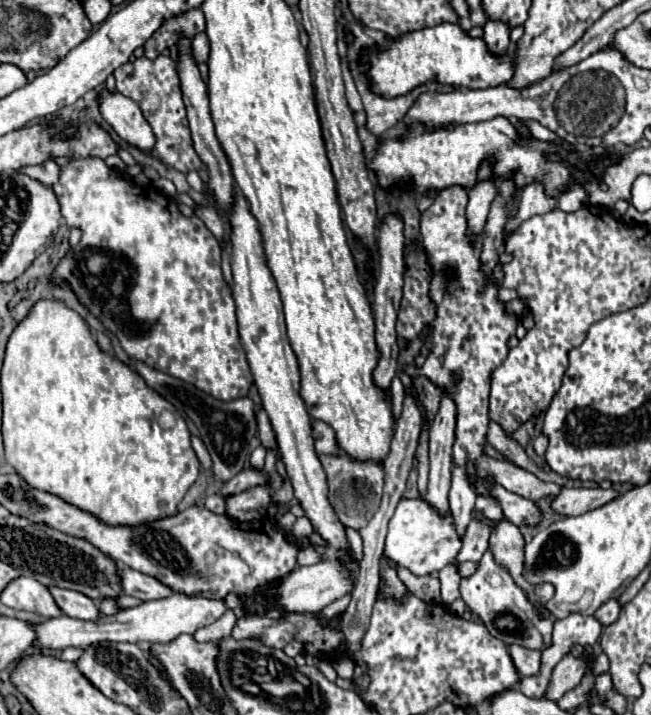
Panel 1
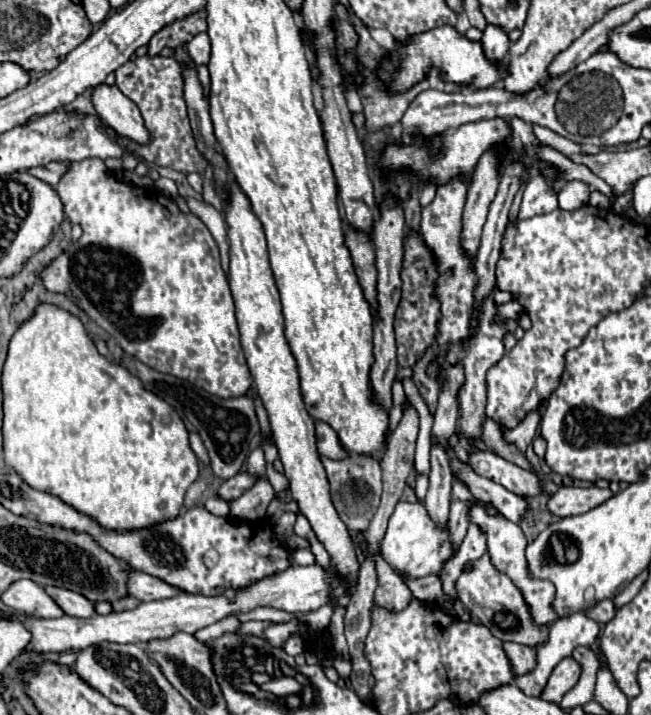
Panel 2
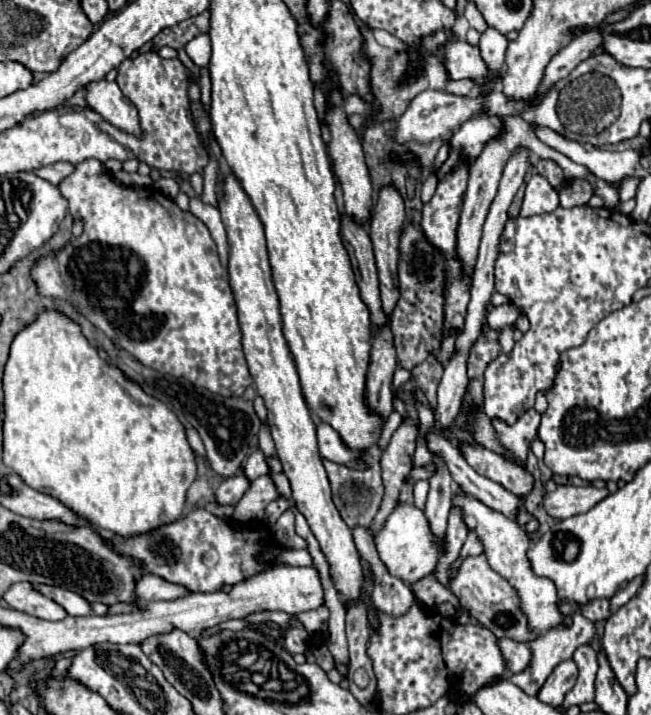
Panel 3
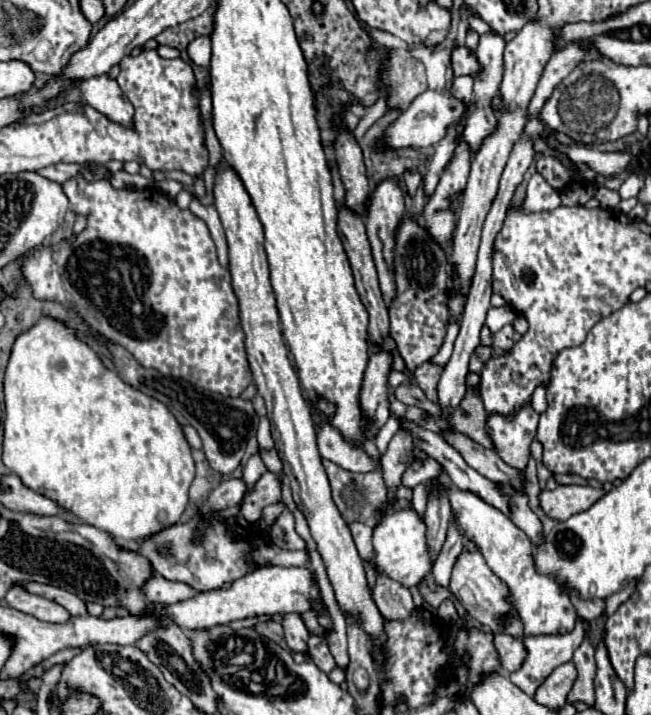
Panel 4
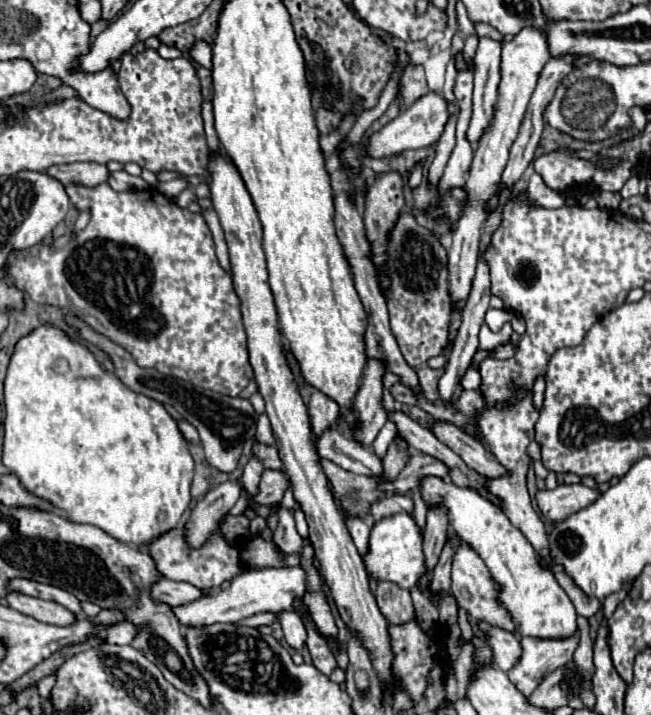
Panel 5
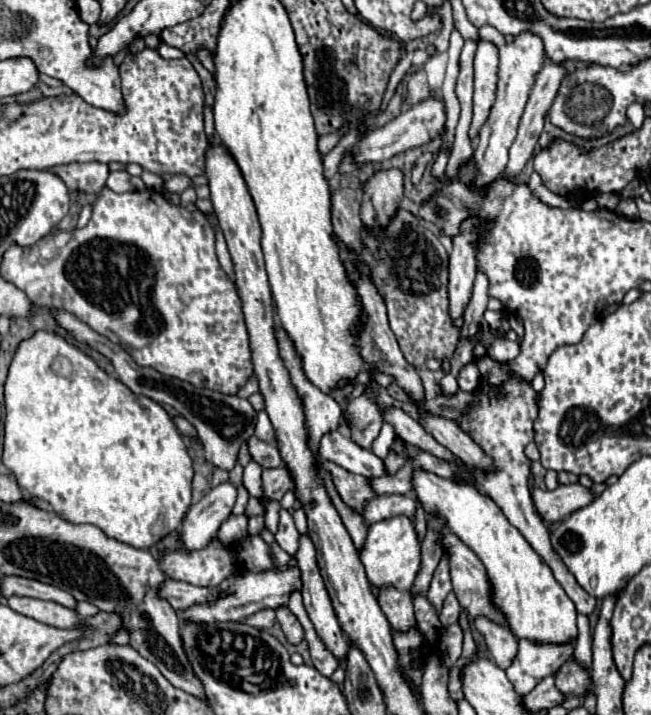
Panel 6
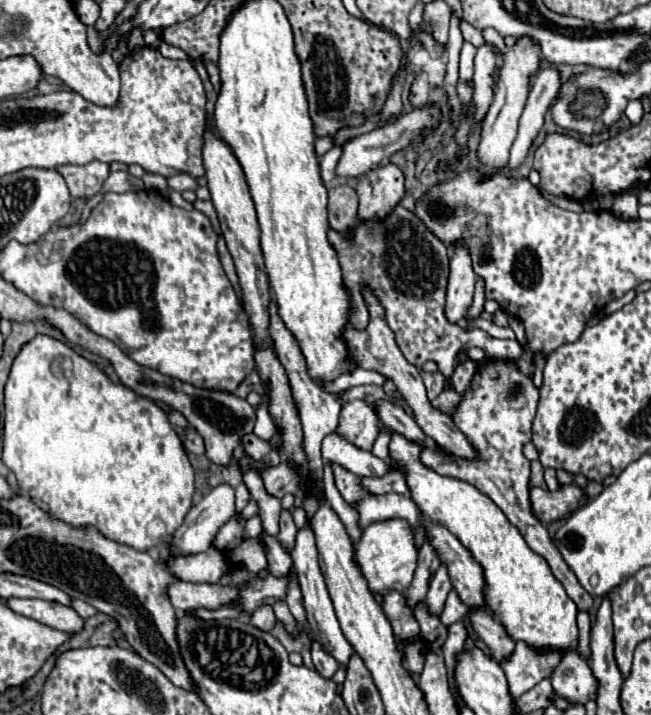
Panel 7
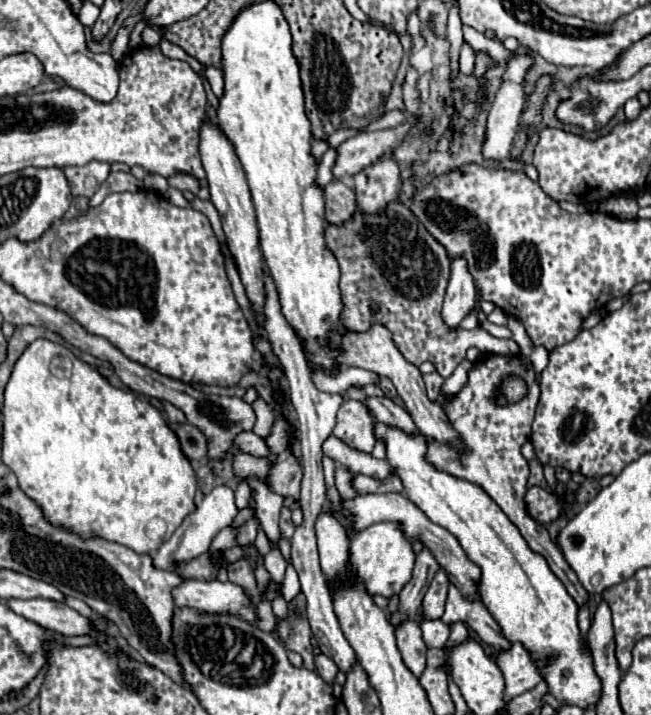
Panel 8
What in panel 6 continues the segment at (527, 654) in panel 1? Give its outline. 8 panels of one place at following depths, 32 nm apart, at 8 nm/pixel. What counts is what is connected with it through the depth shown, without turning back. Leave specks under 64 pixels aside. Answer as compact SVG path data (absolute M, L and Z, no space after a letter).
M486 616L474 618L474 626L484 636L486 646L490 650L490 658L500 668L508 668L518 650L518 640L514 638L514 634L510 634L508 628L498 626L498 622L490 622L490 618Z

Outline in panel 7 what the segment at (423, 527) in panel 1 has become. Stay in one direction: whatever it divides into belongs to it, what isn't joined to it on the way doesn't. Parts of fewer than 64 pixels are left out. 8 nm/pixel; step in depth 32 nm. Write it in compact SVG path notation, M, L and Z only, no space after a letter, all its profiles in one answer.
M404 520L374 522L362 530L362 536L354 542L354 560L358 562L370 592L384 596L392 590L402 592L406 586L410 586L416 570L418 550L414 546L414 534L406 526L408 524Z

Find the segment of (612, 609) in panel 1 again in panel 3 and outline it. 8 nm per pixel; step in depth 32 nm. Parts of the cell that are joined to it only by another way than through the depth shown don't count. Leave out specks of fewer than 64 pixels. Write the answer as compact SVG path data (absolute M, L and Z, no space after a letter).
M594 600L586 602L586 606L580 606L580 614L588 620L606 620L610 616L608 612L608 600Z

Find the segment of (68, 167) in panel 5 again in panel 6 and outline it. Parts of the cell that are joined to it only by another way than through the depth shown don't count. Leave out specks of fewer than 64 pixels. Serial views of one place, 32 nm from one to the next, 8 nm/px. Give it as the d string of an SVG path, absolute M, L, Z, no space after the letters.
M88 162L88 164L66 164L66 166L54 166L54 174L58 174L72 194L96 194L102 190L108 178L108 166L102 162Z

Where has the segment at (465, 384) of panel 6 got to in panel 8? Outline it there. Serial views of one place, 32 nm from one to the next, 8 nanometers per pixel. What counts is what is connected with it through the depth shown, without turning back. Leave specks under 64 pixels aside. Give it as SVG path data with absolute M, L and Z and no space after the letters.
M462 360L462 362L458 364L458 368L454 370L454 374L452 374L450 378L444 380L444 384L442 384L442 388L440 388L440 394L444 394L444 396L448 396L448 394L456 394L456 392L466 384L468 370L470 370L470 368L472 368L472 362Z

